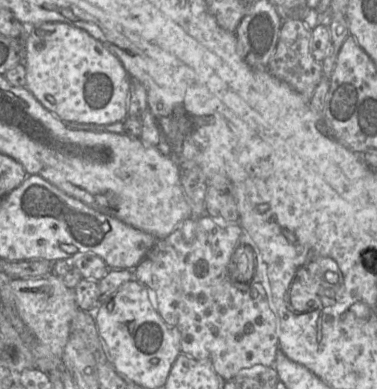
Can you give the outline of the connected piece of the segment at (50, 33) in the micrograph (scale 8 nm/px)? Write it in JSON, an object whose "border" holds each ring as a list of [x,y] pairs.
{"border":[[[65,22],[41,23],[29,28],[22,64],[26,69],[25,87],[54,116],[65,123],[108,125],[128,116],[131,77],[119,58],[84,29]]]}

